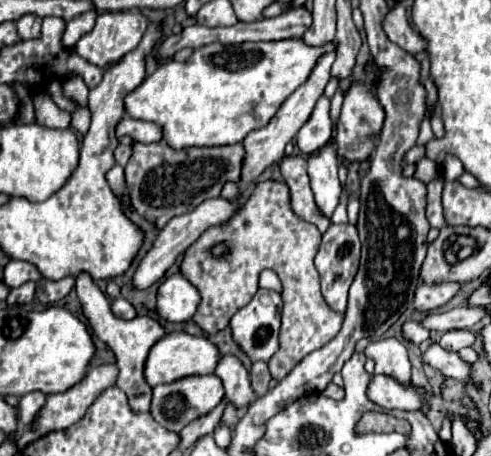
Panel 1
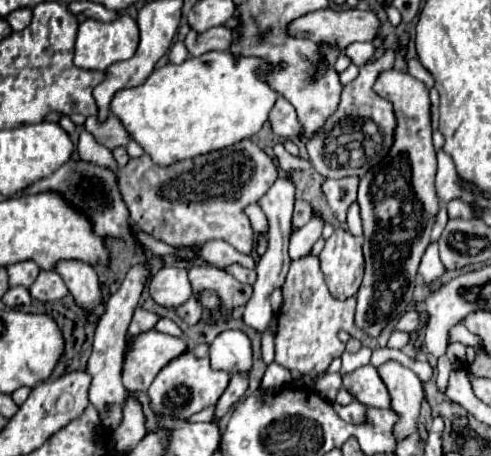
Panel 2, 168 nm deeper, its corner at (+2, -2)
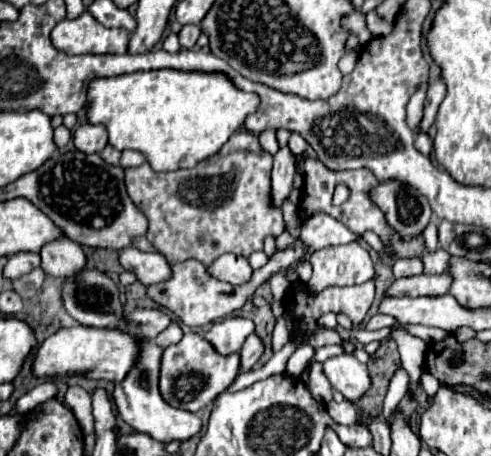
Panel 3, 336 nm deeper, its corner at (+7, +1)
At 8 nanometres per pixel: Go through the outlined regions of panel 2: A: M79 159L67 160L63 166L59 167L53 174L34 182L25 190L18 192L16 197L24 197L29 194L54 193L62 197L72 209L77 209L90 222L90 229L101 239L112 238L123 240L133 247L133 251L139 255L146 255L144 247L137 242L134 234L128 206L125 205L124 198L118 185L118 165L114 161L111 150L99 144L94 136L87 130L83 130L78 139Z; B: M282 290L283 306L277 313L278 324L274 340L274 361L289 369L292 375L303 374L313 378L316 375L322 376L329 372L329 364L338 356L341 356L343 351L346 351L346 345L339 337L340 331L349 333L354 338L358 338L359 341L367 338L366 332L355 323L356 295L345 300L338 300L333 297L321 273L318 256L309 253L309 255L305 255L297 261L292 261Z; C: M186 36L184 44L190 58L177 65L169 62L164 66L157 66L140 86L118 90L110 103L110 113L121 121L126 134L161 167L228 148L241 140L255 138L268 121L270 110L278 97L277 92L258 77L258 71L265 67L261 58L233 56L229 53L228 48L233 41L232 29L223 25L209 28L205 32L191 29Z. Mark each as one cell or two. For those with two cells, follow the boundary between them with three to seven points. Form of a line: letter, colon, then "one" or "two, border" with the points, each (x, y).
A: two, border (79, 159), (85, 159), (97, 165), (110, 166), (117, 171)
B: one
C: two, border (227, 51), (213, 50), (190, 57)

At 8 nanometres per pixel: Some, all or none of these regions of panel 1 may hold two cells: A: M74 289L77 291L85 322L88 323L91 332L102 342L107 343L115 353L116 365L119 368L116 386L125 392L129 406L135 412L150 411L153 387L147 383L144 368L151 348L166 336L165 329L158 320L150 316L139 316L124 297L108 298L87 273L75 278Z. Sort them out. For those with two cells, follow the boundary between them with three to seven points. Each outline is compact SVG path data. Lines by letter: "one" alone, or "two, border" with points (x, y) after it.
A: two, border (112, 299), (109, 306), (110, 311), (115, 316), (131, 319), (137, 315)

